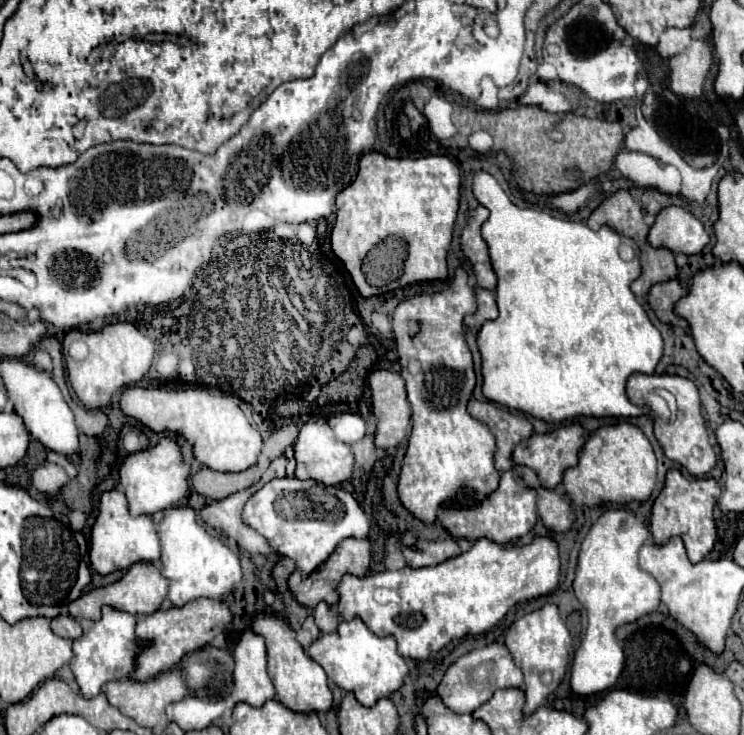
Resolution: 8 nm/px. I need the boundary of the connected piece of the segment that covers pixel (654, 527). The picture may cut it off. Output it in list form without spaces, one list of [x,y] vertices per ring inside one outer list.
[[[680,470],[666,474],[666,484],[652,508],[650,530],[656,544],[666,544],[672,536],[682,536],[690,562],[700,562],[716,543],[714,504],[720,496],[720,484],[714,478],[684,478]]]

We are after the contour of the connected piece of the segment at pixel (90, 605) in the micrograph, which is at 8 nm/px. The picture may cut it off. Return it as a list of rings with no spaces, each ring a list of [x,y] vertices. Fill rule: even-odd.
[[[142,560],[142,562],[132,564],[118,582],[104,586],[104,588],[94,588],[82,594],[78,600],[70,602],[70,614],[76,618],[80,616],[80,618],[90,618],[90,620],[100,620],[102,616],[100,608],[104,604],[118,608],[118,610],[126,610],[130,614],[152,614],[162,606],[166,592],[168,592],[168,580],[162,576],[160,568],[154,562]]]

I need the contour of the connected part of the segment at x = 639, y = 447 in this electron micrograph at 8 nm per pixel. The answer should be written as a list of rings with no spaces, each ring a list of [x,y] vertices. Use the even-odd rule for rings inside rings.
[[[628,422],[608,424],[598,428],[580,452],[576,466],[564,472],[562,480],[566,496],[574,504],[602,504],[602,502],[630,502],[648,500],[656,486],[656,456],[644,432]]]

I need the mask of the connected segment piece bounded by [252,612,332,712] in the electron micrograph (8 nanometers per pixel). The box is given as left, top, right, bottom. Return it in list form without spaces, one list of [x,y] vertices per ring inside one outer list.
[[[258,612],[252,618],[252,632],[258,632],[266,640],[266,654],[268,654],[268,676],[276,688],[278,700],[296,712],[326,712],[332,708],[332,692],[328,688],[326,672],[320,664],[310,660],[310,656],[302,650],[300,642],[296,640],[294,630],[278,616]]]

